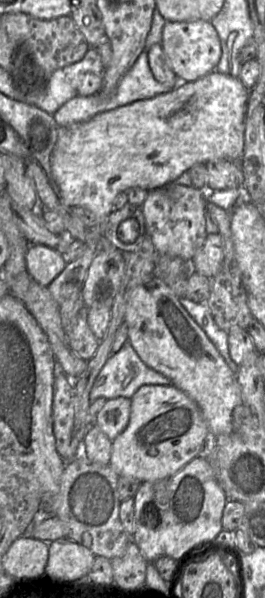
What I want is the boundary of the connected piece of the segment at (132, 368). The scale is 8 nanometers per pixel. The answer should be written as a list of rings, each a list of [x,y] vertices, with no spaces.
[[[129,341],[115,354],[111,354],[98,374],[90,392],[90,405],[98,398],[107,400],[117,397],[131,399],[136,391],[144,385],[172,385],[170,379],[149,368],[138,356]]]

